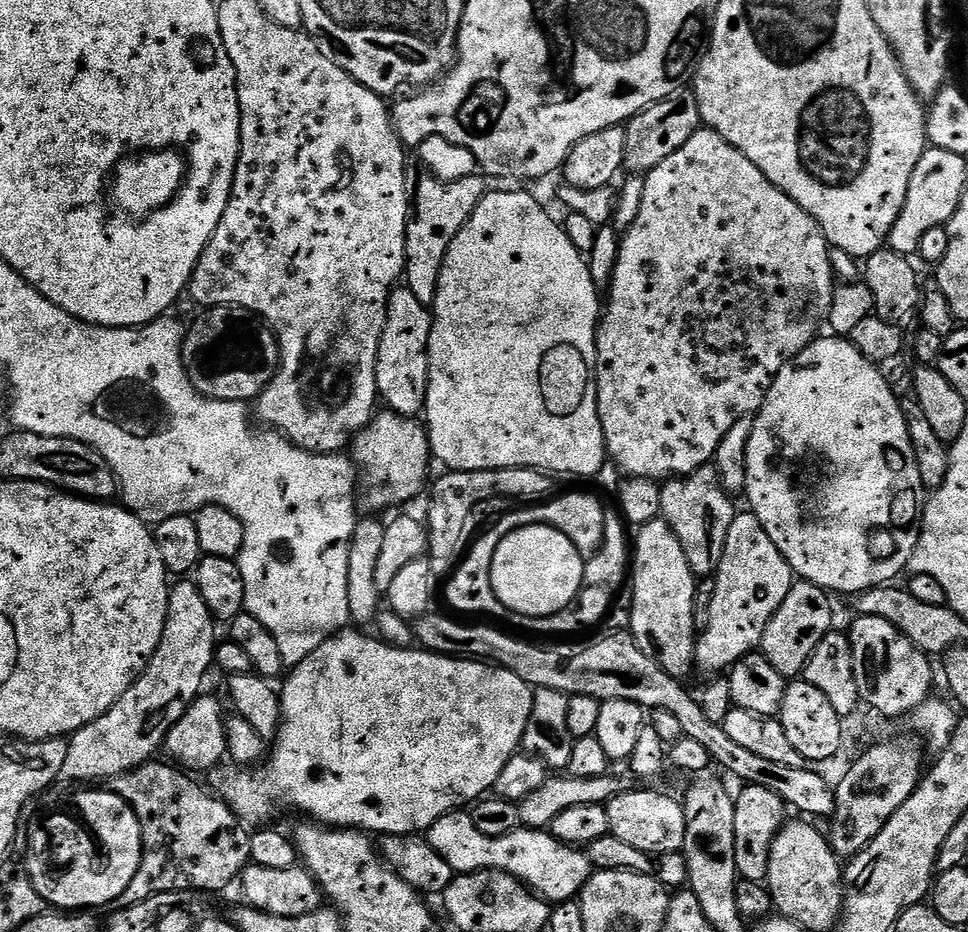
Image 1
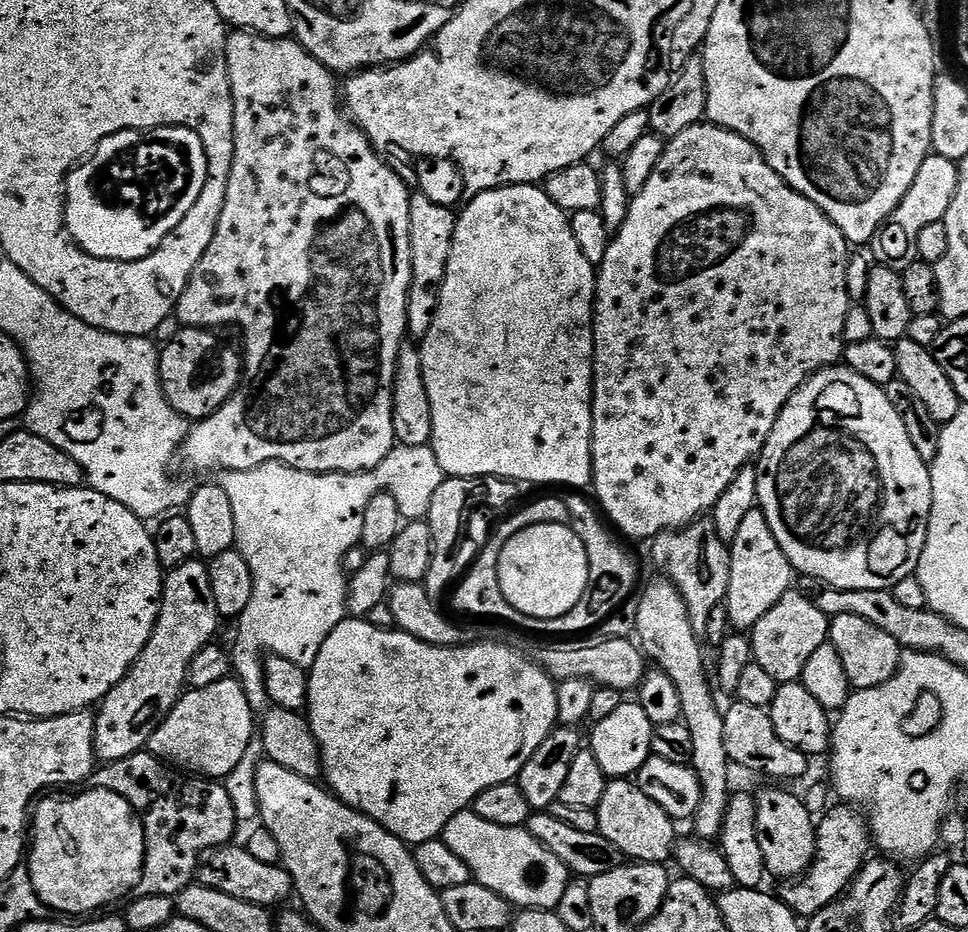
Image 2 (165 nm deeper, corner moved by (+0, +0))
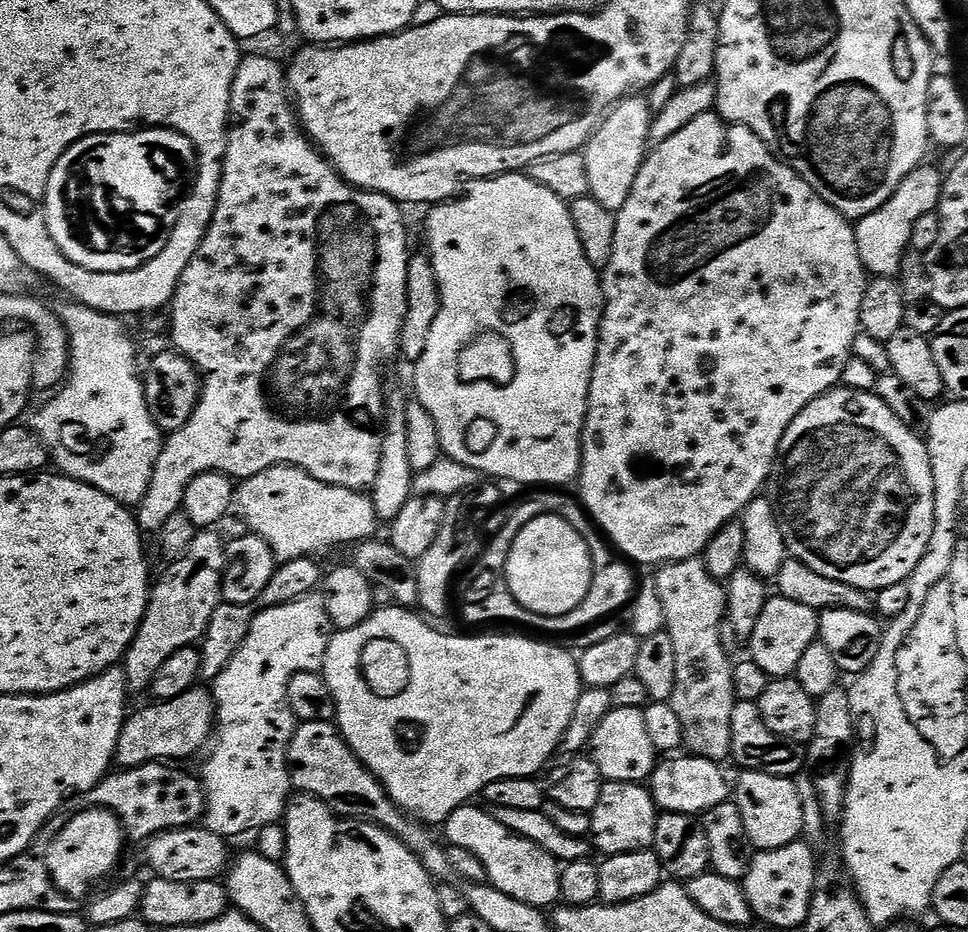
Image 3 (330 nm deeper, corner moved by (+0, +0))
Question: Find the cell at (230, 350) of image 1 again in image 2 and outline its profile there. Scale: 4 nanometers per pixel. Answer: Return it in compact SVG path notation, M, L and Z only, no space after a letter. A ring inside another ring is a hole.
M184 326L180 333L176 334L172 341L165 343L159 349L160 354L160 385L164 388L166 398L178 414L182 414L189 422L205 420L210 414L214 414L223 404L229 400L244 375L244 357L236 352L223 340L223 335L207 328L190 328Z

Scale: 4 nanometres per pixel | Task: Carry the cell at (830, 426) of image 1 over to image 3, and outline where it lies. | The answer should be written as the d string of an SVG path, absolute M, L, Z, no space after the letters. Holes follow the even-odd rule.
M843 386L832 387L828 392L814 398L790 422L785 436L778 446L776 462L772 466L770 477L770 496L776 505L778 526L782 526L782 538L786 538L789 553L795 559L806 562L810 570L818 570L818 574L826 574L834 582L846 582L846 586L861 588L866 593L875 594L886 586L903 584L911 577L912 572L922 562L926 550L930 546L930 538L934 534L936 521L936 491L934 490L934 474L928 453L928 445L917 433L911 432L902 422L898 422L890 406L878 398L875 391L863 392Z

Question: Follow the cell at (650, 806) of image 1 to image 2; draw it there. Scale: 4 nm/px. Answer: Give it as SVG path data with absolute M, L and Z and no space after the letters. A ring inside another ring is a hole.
M628 778L609 779L606 794L602 794L602 802L598 802L595 809L602 838L614 842L621 857L642 864L663 865L673 859L678 841L677 821L662 806L648 798L636 782Z

